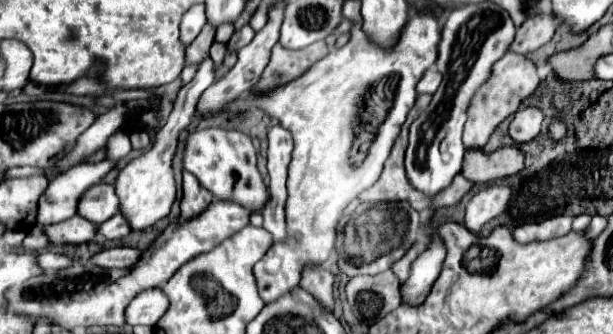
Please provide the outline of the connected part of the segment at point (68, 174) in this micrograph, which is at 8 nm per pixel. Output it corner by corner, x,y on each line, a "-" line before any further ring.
84,161
50,179
48,187
44,189
44,195
40,195
36,223
52,225
74,217
80,195
88,187
100,183
112,167
114,161
100,161
100,163

